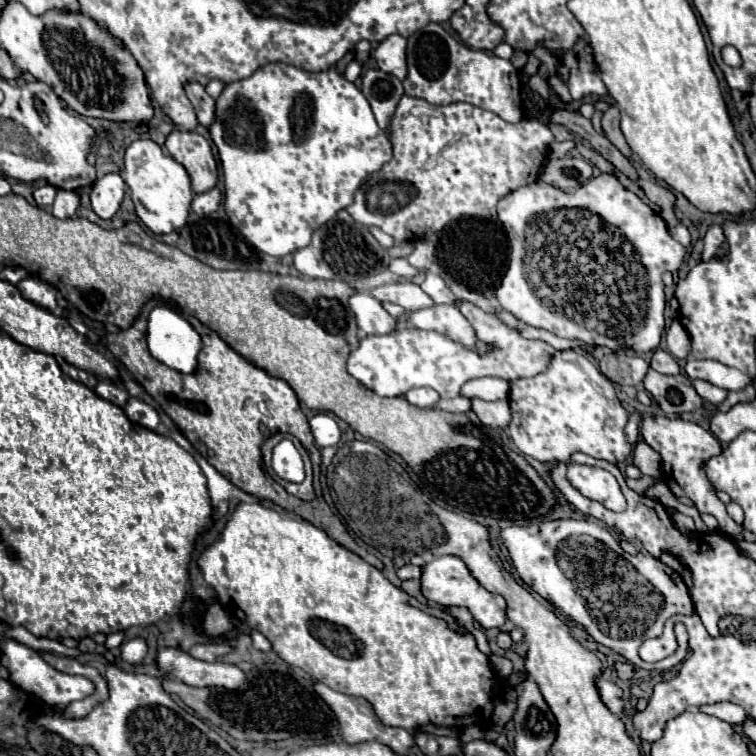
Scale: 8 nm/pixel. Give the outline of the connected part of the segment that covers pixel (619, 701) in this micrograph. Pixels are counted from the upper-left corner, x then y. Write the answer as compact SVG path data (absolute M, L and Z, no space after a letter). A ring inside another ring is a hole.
M597 678L595 680L595 688L597 688L603 704L613 714L621 714L621 710L623 710L623 690L617 684L613 684L613 682L605 680L605 678Z

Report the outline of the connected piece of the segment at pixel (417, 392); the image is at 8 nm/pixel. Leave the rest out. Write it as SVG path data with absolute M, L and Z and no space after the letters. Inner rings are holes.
M413 388L405 394L405 398L417 408L431 408L439 402L439 394L433 388Z

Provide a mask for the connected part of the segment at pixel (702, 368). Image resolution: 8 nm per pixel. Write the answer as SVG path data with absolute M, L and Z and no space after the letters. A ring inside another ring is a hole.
M687 358L685 372L691 380L705 380L717 388L723 390L741 390L745 388L751 378L735 368L727 368L715 360L697 360L697 358Z

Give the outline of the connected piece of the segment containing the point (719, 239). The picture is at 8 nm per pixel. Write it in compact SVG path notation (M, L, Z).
M711 224L703 236L703 242L705 242L705 252L703 252L703 260L709 260L715 250L725 242L725 236L723 236L723 230L719 224Z

